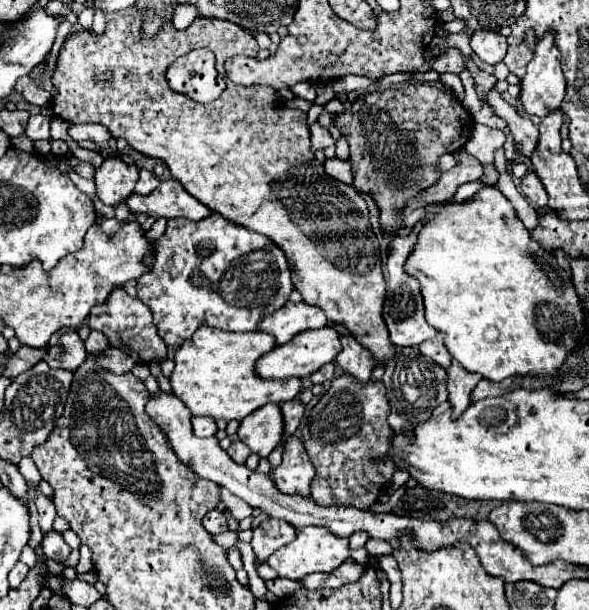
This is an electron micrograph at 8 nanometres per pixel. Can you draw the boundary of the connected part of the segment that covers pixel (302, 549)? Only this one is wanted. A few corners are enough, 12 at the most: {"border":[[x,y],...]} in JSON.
{"border":[[308,526],[268,558],[280,578],[332,572],[348,558],[386,573],[364,548],[350,550],[322,526]]}

